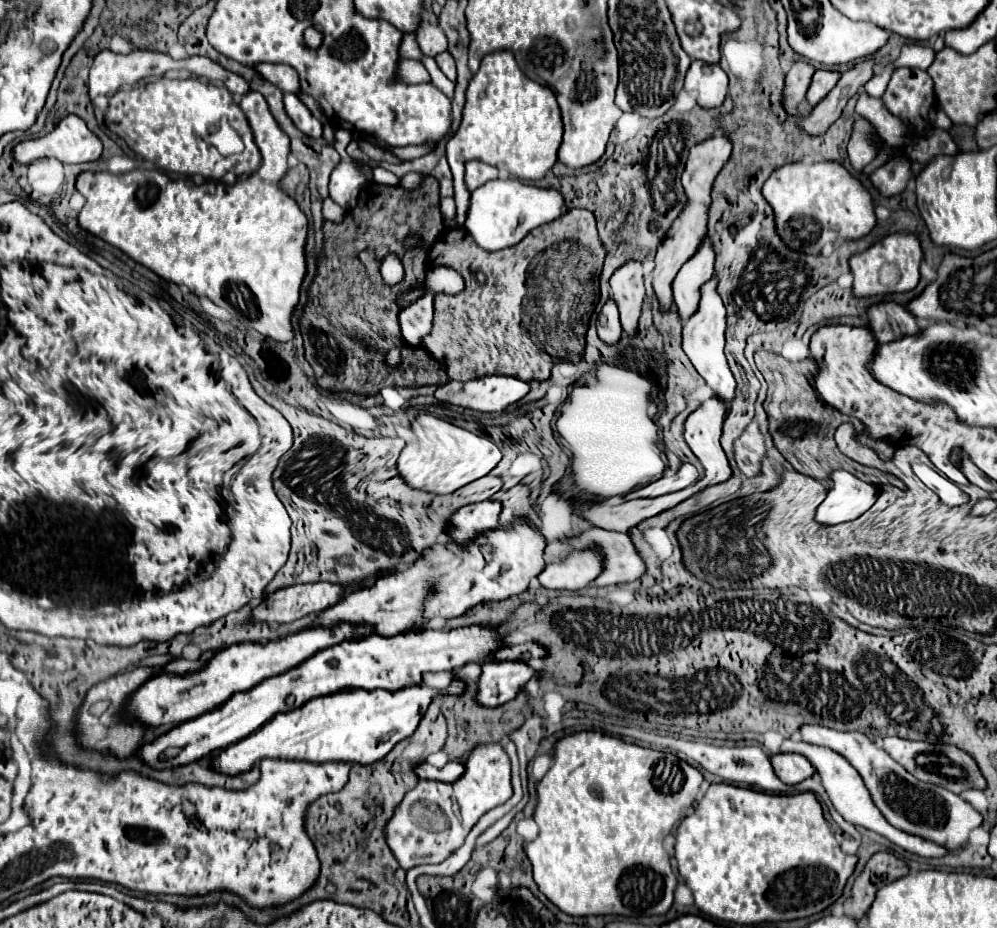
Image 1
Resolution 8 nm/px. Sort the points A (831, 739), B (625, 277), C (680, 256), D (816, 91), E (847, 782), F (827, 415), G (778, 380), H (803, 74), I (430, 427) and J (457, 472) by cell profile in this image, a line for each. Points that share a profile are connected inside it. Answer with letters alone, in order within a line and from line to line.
A
B
C
D
E
F G
H
I J

